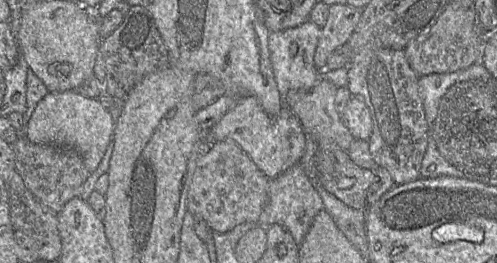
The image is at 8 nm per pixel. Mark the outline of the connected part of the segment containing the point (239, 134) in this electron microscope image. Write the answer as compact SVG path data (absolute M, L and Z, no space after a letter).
M245 95L237 98L233 107L209 130L206 139L211 142L232 140L234 141L256 164L259 170L268 178L273 179L292 166L299 163L306 146L306 133L298 119L285 107L277 116L268 115L253 95Z

